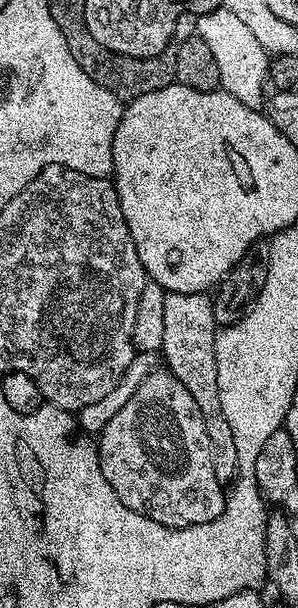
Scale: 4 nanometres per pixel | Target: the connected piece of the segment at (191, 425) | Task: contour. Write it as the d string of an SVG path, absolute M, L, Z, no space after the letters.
M154 368L145 378L138 381L135 392L127 400L127 404L123 405L123 408L120 408L119 412L107 421L106 426L99 433L97 455L103 468L103 476L107 476L107 484L111 484L111 488L115 488L115 496L119 496L119 500L123 500L123 504L127 504L127 508L155 520L155 524L163 524L167 528L182 530L195 524L207 524L225 511L227 494L223 489L223 484L219 480L215 480L215 471L211 464L211 439L207 437L207 428L203 424L203 412L199 412L199 404L195 404L191 392L187 392L187 388L183 388L183 384L179 384L177 377L169 373L168 369Z

